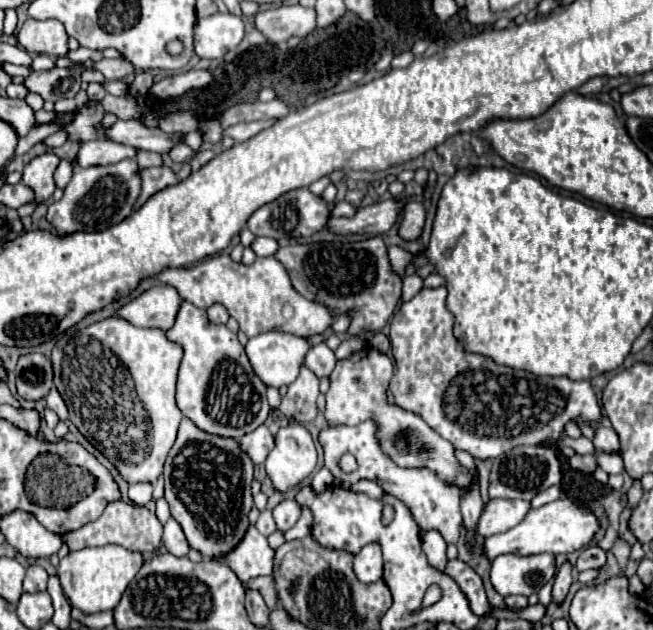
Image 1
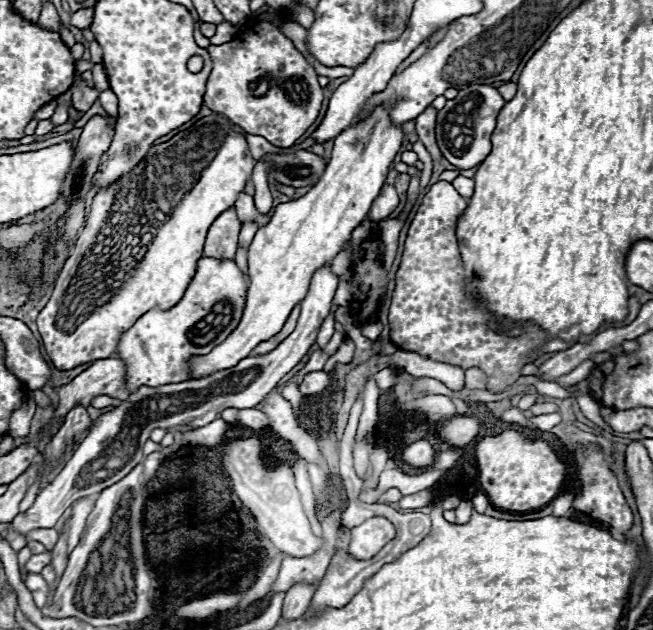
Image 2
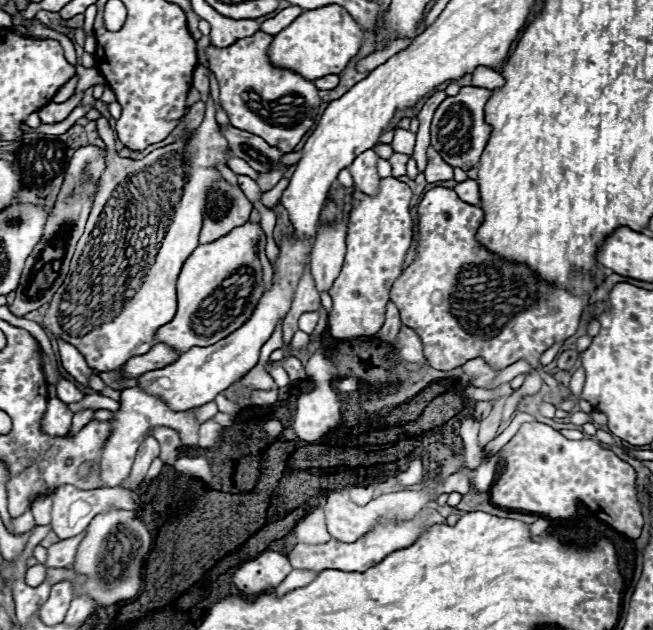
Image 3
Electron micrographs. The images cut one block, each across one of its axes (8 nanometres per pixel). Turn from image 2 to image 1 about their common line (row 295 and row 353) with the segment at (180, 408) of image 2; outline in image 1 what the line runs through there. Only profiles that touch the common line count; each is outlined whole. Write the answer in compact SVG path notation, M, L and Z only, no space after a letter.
M320 342L320 344L316 344L314 348L308 350L304 364L306 364L318 378L324 378L324 376L330 376L330 374L332 374L334 366L336 366L336 356L334 356L334 352L332 352L324 342Z

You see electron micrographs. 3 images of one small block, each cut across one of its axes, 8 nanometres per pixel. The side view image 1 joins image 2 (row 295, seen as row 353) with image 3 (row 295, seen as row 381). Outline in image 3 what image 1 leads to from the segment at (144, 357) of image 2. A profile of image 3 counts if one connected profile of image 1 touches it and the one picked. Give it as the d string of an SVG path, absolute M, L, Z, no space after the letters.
M248 222L240 228L234 228L228 236L222 236L212 244L200 244L192 252L192 256L182 266L178 278L178 312L172 322L156 330L156 342L174 348L180 354L192 346L216 344L248 320L252 308L264 292L262 266L256 254L260 234L262 228L258 224Z

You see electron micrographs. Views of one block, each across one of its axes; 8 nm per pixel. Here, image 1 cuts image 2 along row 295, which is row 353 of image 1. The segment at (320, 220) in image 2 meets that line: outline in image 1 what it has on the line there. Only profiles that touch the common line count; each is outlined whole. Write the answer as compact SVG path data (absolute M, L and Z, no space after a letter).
M276 330L258 334L258 336L250 338L248 344L246 344L246 354L250 358L250 364L252 364L254 372L256 372L256 376L266 386L276 386L276 388L280 388L284 384L288 386L288 384L292 384L296 380L308 350L310 350L310 342L306 338L286 334L286 332L276 332Z

